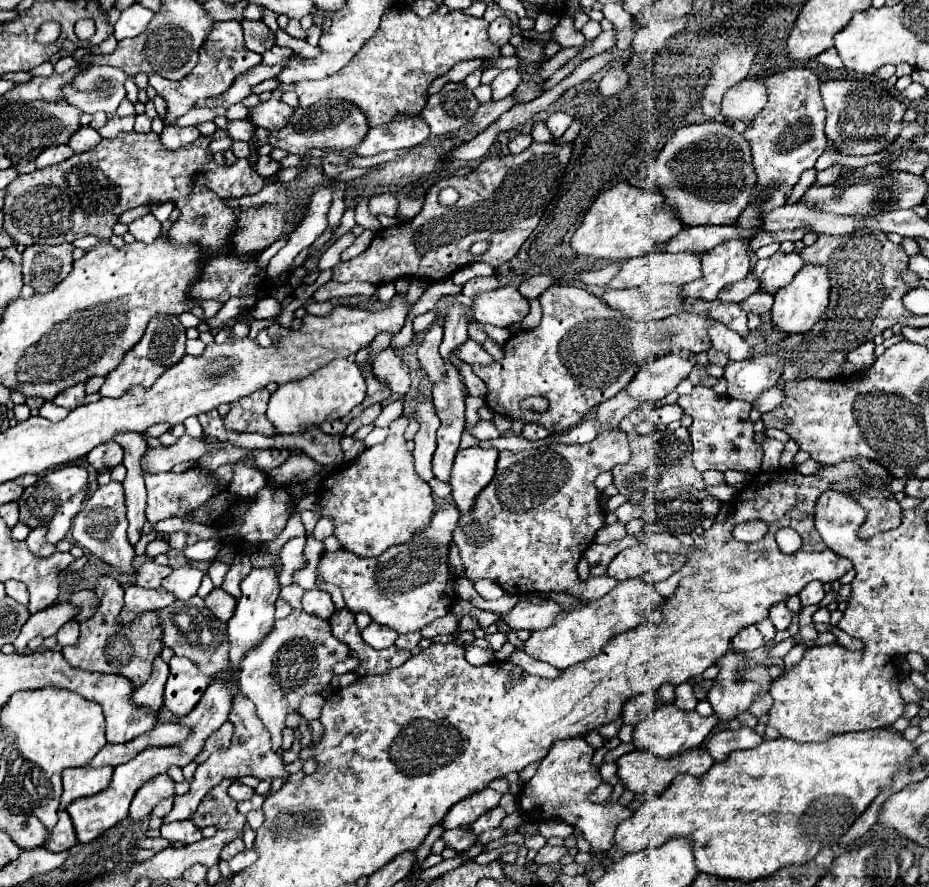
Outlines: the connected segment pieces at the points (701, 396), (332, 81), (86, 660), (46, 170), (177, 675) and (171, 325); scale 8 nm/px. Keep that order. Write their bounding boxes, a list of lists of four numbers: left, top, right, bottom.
[[677,385,763,473],[251,3,499,129],[63,577,163,689],[5,133,265,245],[163,657,211,717],[101,317,185,397]]

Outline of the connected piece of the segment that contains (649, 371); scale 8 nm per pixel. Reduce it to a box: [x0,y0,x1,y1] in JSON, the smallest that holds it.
[627,353,691,403]

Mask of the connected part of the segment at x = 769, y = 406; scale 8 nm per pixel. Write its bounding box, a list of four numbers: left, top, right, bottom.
[751,387,785,413]

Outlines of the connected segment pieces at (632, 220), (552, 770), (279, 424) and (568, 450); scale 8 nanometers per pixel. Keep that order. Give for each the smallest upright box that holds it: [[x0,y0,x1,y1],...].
[[571,183,683,261],[521,739,631,853],[267,359,366,433],[453,431,631,601]]

